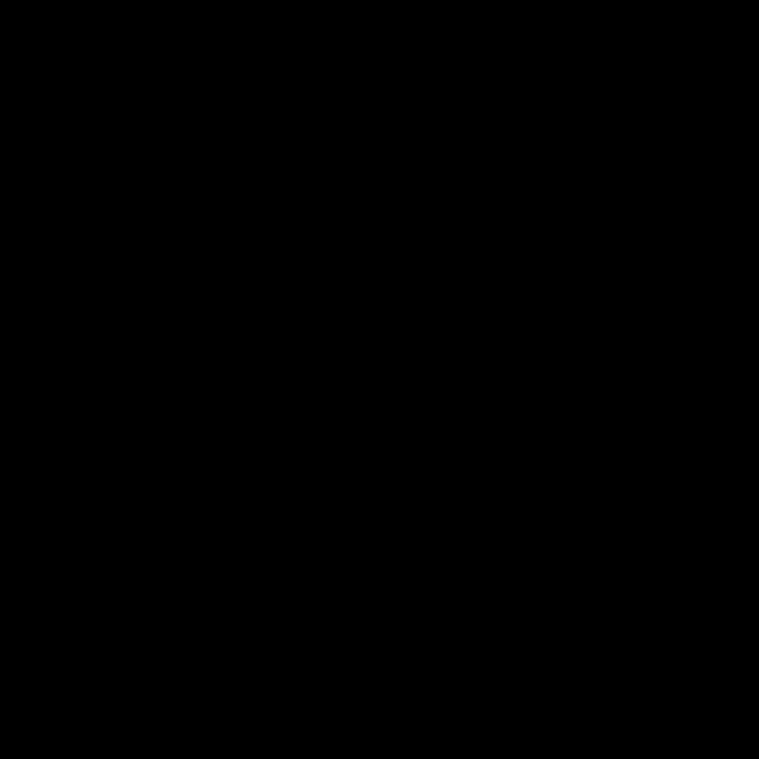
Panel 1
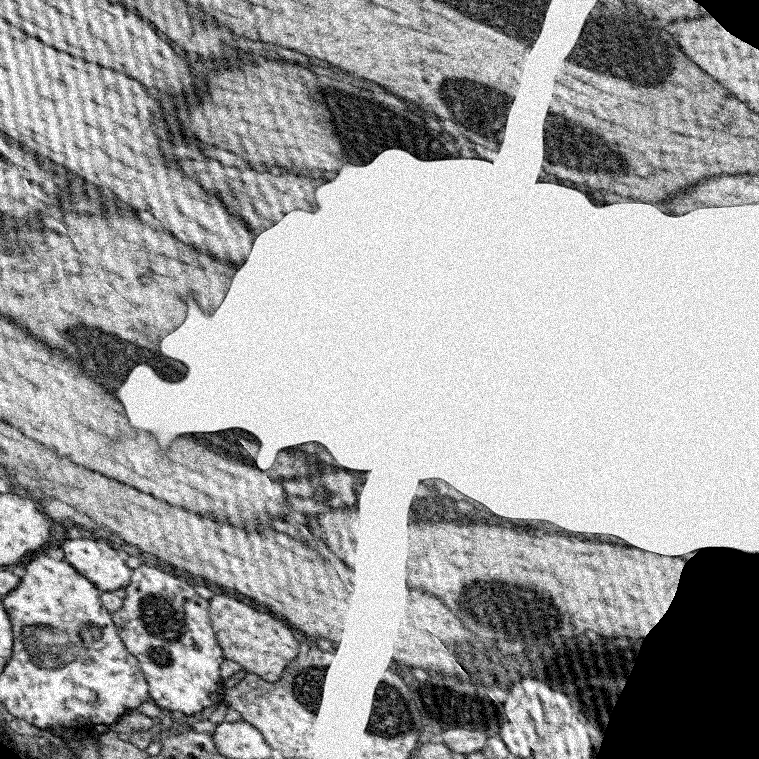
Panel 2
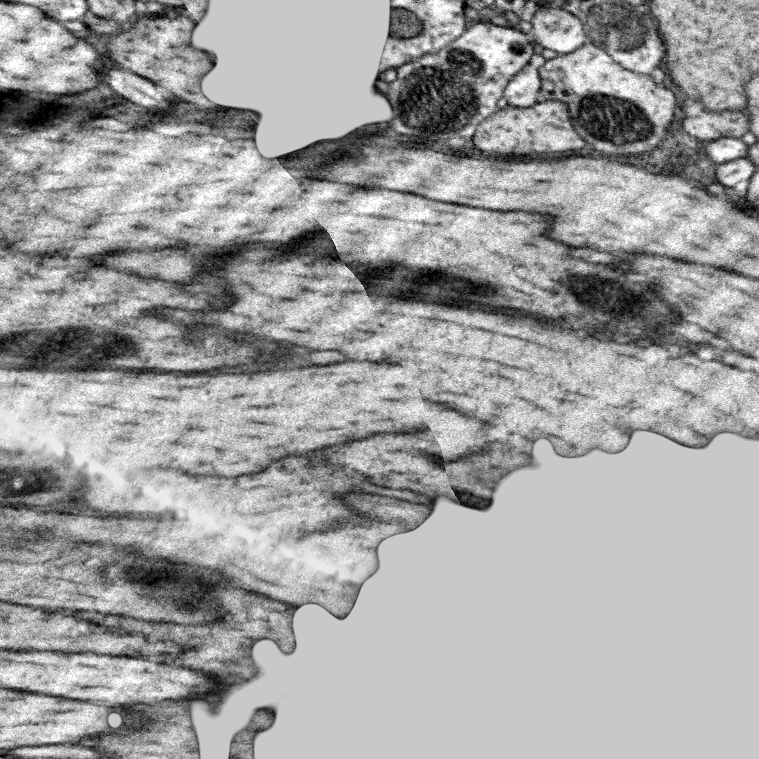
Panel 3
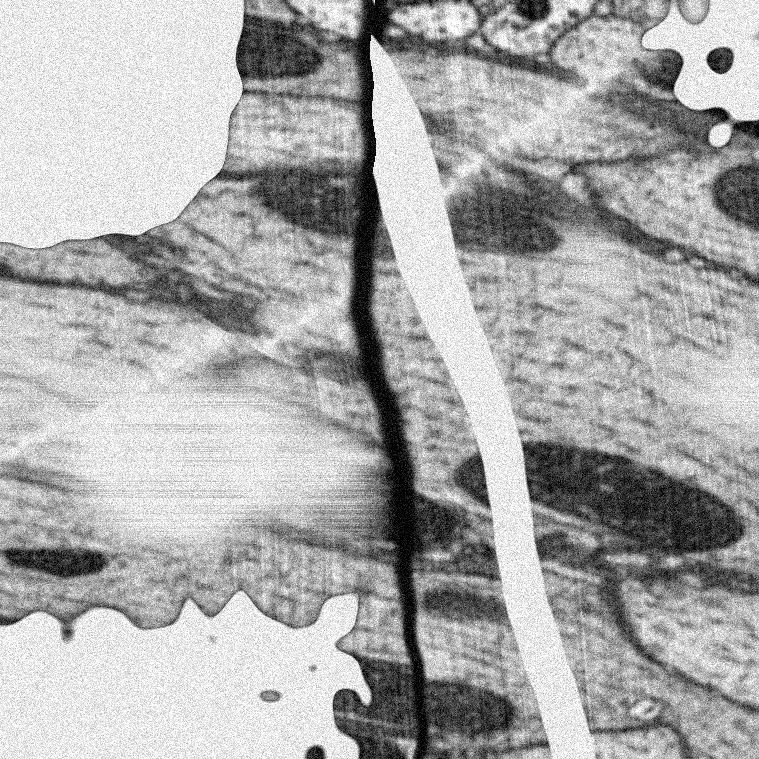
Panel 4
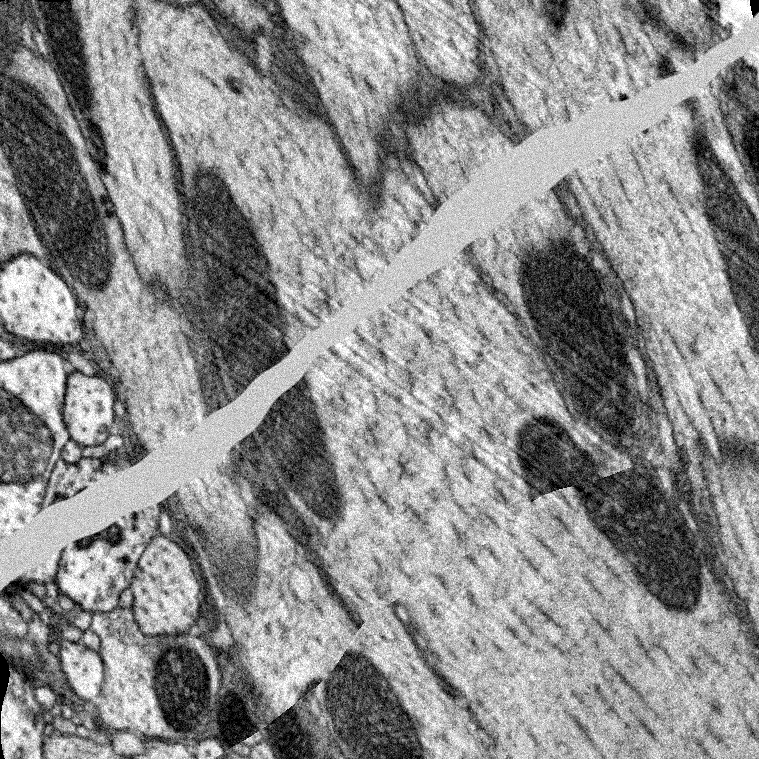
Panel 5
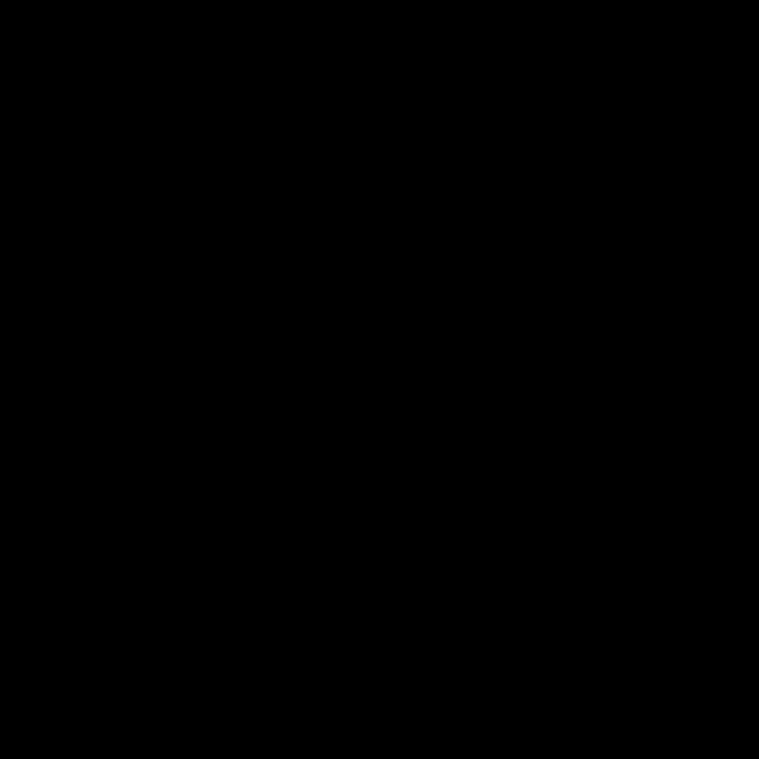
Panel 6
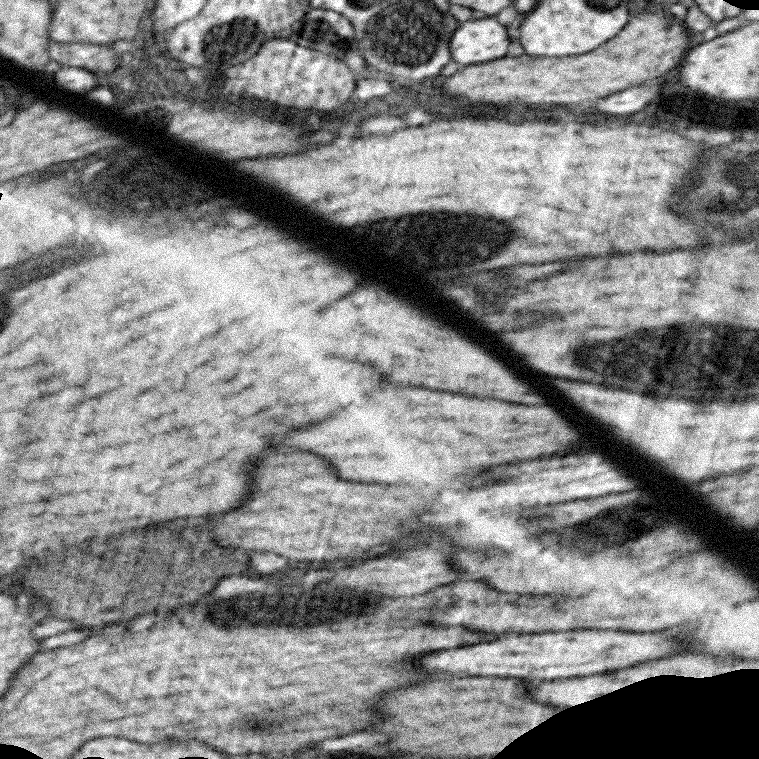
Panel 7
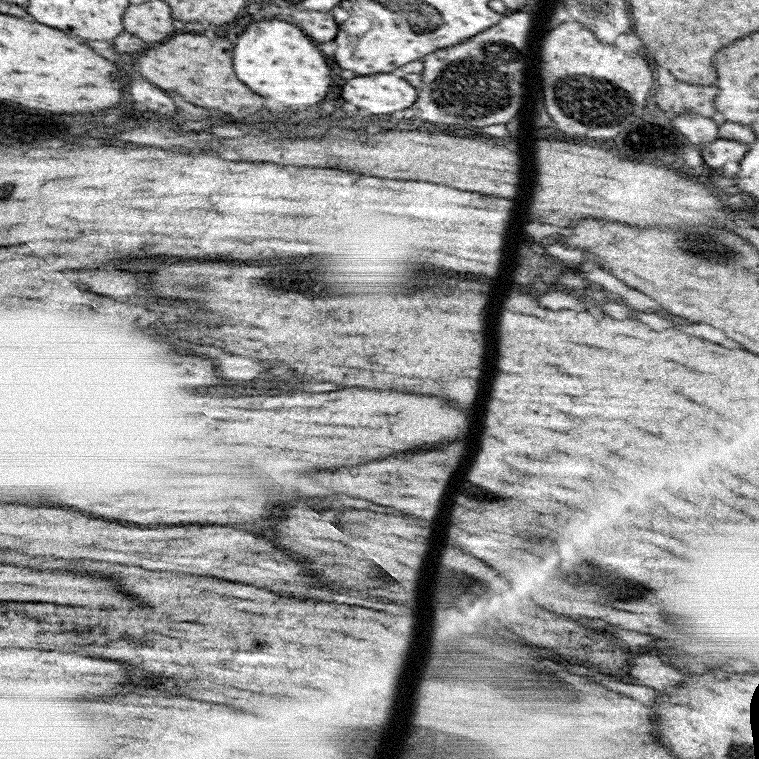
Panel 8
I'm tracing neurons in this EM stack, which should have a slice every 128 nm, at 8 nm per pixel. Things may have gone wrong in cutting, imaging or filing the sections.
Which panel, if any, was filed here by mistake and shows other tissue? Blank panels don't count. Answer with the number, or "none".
none

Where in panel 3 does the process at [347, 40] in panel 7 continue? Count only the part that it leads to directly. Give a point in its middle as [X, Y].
[524, 90]

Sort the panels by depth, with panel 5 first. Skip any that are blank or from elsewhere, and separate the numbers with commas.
5, 4, 2, 8, 3, 7

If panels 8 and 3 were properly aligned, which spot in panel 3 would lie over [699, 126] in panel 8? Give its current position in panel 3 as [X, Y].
[717, 144]

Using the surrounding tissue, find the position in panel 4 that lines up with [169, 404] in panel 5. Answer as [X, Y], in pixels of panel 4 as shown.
[446, 98]

